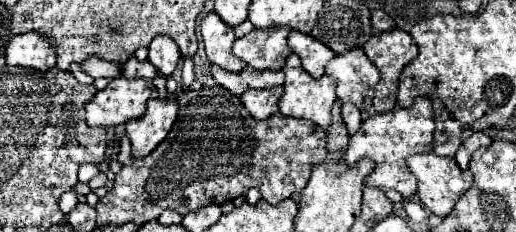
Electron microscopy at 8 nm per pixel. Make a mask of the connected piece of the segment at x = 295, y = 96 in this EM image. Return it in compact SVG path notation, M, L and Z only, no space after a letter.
M291 54L287 58L287 64L283 68L285 72L285 92L279 100L279 110L283 116L293 116L293 118L303 118L303 120L311 120L313 124L317 124L319 128L329 128L331 126L331 106L335 102L335 80L331 76L321 76L321 80L309 76L303 66L299 56Z

